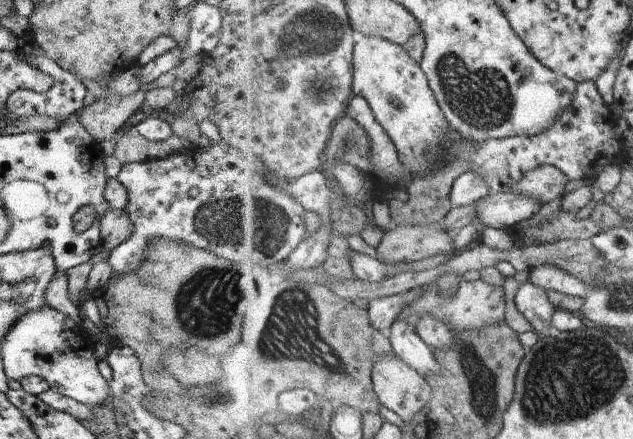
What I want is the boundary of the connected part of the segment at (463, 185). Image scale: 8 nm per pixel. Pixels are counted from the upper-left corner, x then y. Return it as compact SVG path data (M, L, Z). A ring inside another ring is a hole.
M466 172L458 176L450 191L450 205L453 208L467 207L477 203L484 197L491 194L492 191L483 177L480 177L476 172Z

